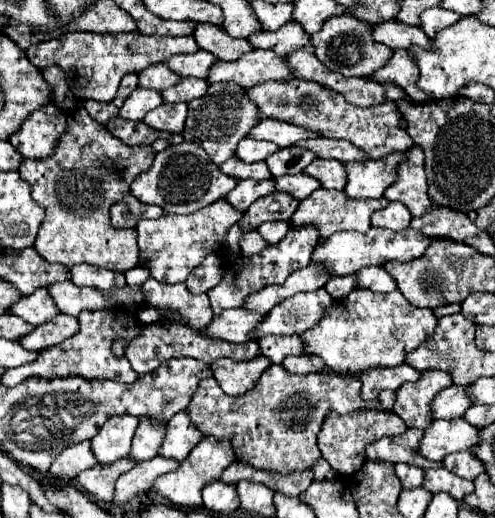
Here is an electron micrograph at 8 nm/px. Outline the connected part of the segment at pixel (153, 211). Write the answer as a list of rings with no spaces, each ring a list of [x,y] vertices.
[[[125,196],[123,202],[113,204],[111,208],[111,224],[115,228],[131,228],[141,218],[159,218],[163,210],[159,206],[149,206],[139,202],[135,196]]]

